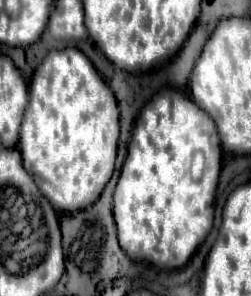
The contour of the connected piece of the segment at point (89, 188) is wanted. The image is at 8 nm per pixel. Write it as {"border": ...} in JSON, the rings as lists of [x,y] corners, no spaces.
{"border":[[[78,48],[50,52],[42,68],[34,74],[30,82],[30,104],[24,114],[18,150],[22,154],[24,168],[36,182],[38,190],[50,200],[56,212],[72,214],[92,206],[92,202],[100,198],[104,186],[108,184],[114,172],[118,136],[120,126],[116,98],[92,66],[92,62]]]}

